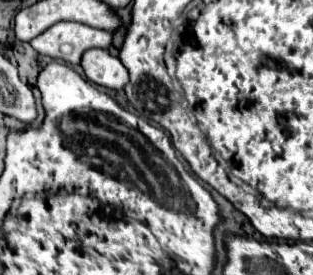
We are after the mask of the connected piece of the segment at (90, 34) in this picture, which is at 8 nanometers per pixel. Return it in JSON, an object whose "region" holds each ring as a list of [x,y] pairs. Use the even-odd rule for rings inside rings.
{"region":[[[61,21],[59,25],[53,25],[51,29],[47,29],[47,33],[31,41],[33,49],[37,49],[41,55],[49,55],[53,59],[61,59],[71,65],[79,65],[87,49],[95,49],[95,47],[109,49],[111,43],[113,43],[111,33],[69,21]]]}

